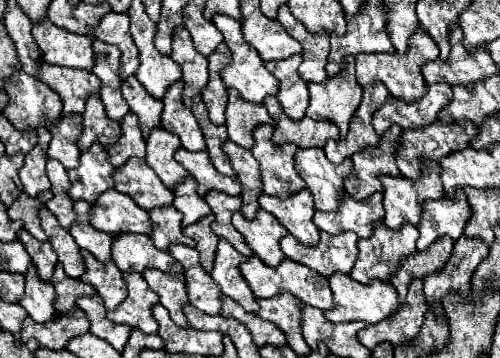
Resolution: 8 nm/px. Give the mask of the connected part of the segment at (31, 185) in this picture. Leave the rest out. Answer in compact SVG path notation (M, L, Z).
M40 128L38 132L38 144L24 160L24 168L20 170L20 180L24 184L24 192L28 196L38 196L46 190L50 190L50 182L46 178L46 150L52 140L52 134L46 128Z

